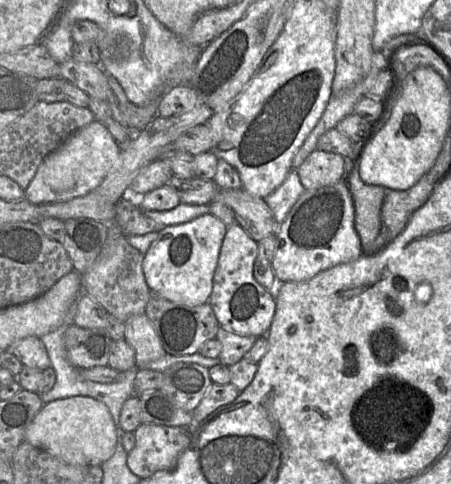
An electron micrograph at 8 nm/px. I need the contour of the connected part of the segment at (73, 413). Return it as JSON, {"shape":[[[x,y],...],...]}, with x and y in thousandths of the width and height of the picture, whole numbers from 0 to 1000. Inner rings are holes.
{"shape":[[[162,818],[98,835],[60,882],[53,911],[146,959],[215,963],[253,938],[259,897],[246,853],[228,831],[193,818]]]}

